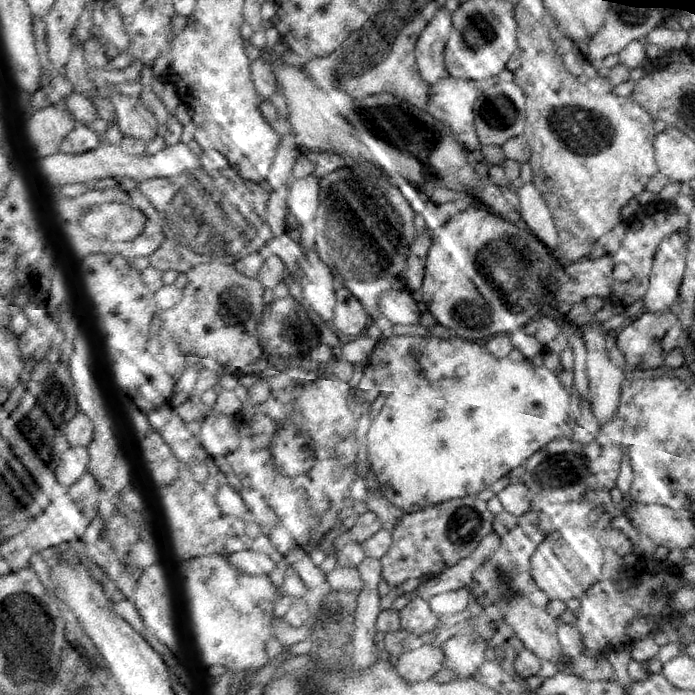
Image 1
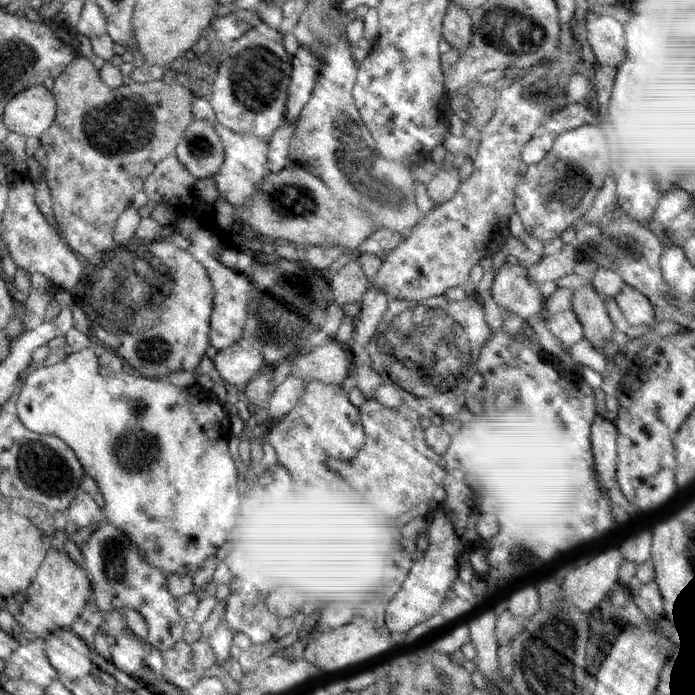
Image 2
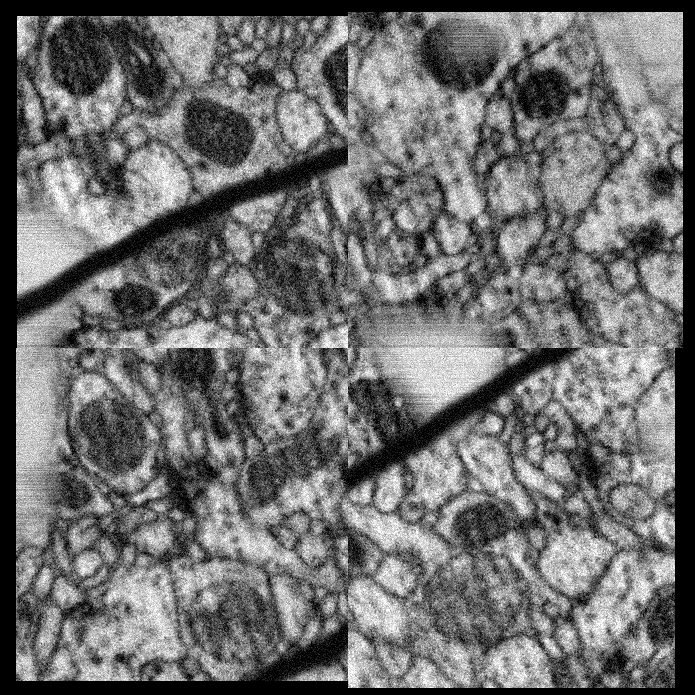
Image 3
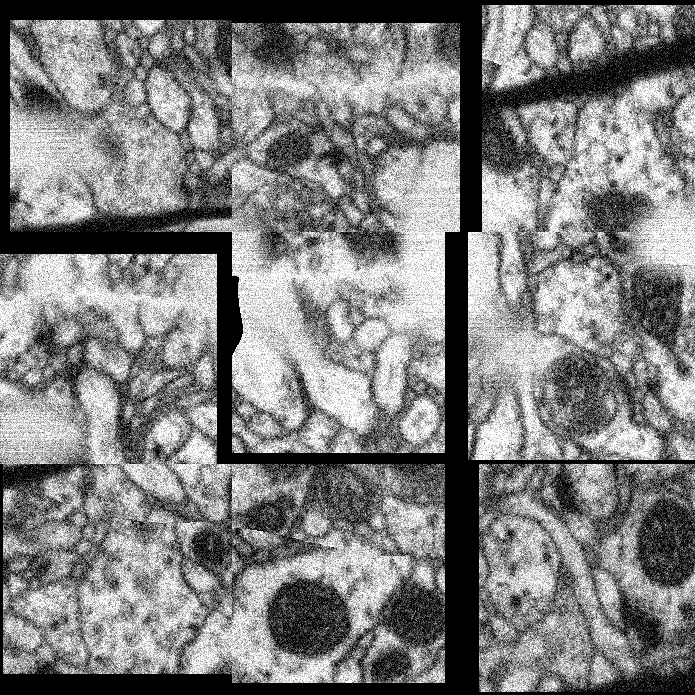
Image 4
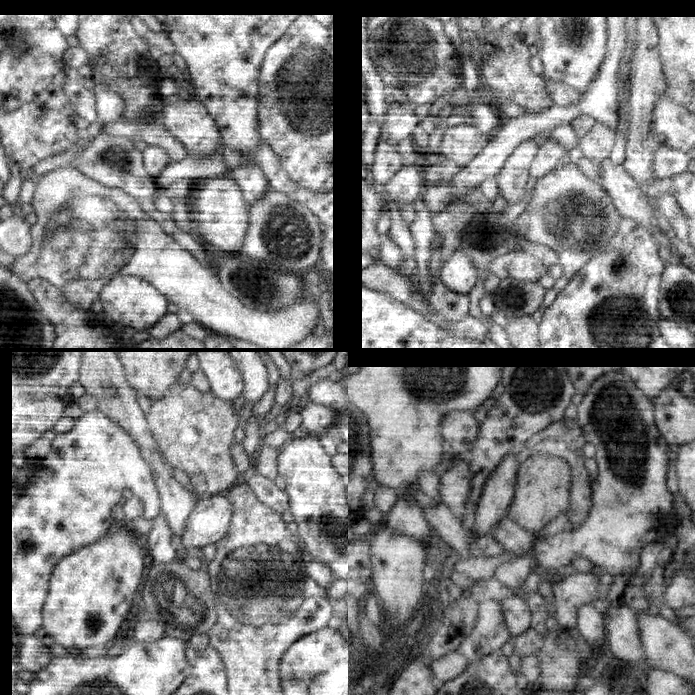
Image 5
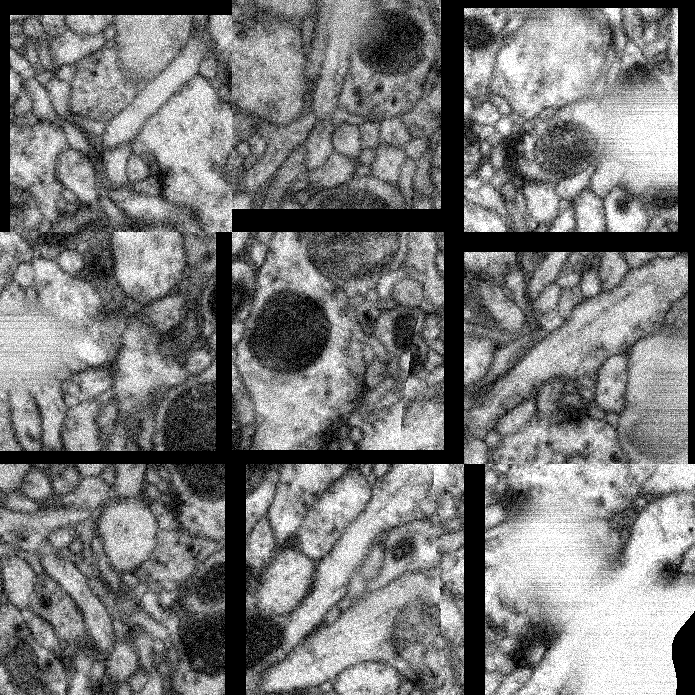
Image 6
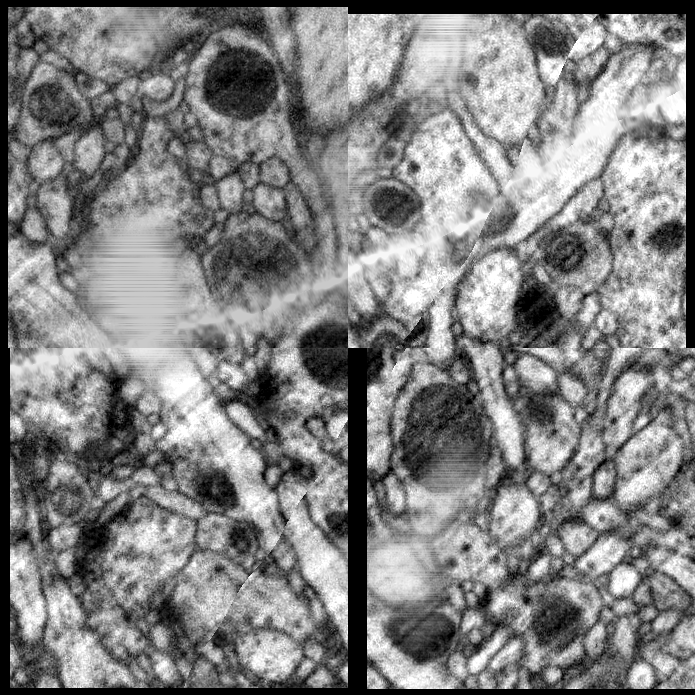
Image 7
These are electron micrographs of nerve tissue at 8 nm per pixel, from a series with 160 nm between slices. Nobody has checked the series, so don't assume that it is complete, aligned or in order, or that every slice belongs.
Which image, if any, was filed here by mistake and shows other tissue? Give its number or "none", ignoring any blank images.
none

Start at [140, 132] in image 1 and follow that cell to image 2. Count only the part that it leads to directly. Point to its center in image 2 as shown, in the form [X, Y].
[615, 242]

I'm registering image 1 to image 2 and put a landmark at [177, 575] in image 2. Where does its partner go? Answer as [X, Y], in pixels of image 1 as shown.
[400, 521]

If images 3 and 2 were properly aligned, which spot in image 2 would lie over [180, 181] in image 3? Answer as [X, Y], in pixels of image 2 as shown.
[144, 186]

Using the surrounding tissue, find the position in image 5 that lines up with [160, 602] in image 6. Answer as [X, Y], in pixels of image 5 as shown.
[351, 609]

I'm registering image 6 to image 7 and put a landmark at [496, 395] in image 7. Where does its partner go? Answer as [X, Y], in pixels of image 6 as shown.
[151, 387]

